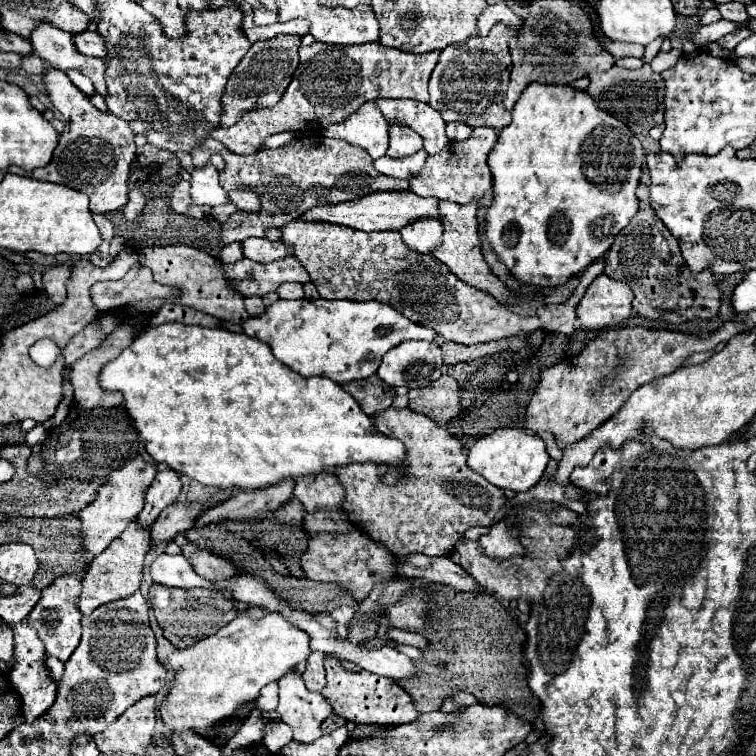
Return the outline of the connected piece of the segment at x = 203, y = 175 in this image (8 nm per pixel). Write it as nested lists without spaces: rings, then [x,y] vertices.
[[[206,163],[200,169],[192,171],[192,199],[198,205],[218,207],[228,203],[228,193],[218,183],[218,171],[212,163]]]

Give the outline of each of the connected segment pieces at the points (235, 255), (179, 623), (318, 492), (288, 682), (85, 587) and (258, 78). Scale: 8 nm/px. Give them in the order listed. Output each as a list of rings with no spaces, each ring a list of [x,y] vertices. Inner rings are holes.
[[[232,243],[232,245],[226,245],[222,251],[220,251],[220,261],[224,263],[234,263],[234,261],[240,261],[244,255],[240,251],[240,243]]]
[[[158,583],[150,587],[148,593],[150,607],[156,615],[156,621],[160,629],[164,631],[164,637],[176,647],[176,649],[188,649],[200,639],[206,639],[208,635],[214,635],[220,627],[228,625],[234,617],[234,601],[226,597],[222,591],[212,589],[168,589]]]
[[[326,471],[324,475],[316,475],[314,479],[300,479],[294,487],[294,495],[308,513],[314,513],[324,507],[342,507],[346,491],[338,483],[336,475]]]
[[[286,673],[280,681],[280,705],[278,705],[278,715],[284,723],[288,723],[294,731],[294,739],[304,741],[304,743],[312,743],[316,739],[322,737],[322,722],[333,712],[332,706],[326,701],[320,692],[311,692],[304,687],[304,681],[300,675]]]
[[[132,519],[132,523],[120,533],[120,537],[116,537],[106,551],[102,551],[96,559],[92,559],[88,573],[82,579],[82,597],[80,597],[80,613],[88,615],[92,613],[96,607],[110,603],[110,601],[118,601],[118,599],[126,599],[128,595],[132,595],[134,591],[138,591],[140,581],[142,581],[142,567],[144,567],[144,559],[152,549],[152,537],[150,537],[150,529],[148,531],[140,531],[140,527],[136,527],[136,519]]]
[[[278,35],[268,41],[254,43],[244,59],[240,61],[240,67],[232,73],[228,79],[226,91],[222,95],[222,105],[224,105],[224,115],[222,115],[222,125],[230,127],[234,125],[240,117],[244,117],[248,111],[260,109],[260,107],[272,107],[278,103],[282,97],[284,89],[288,87],[292,73],[294,73],[300,63],[298,49],[300,47],[300,37],[298,35]],[[278,39],[284,39],[284,43],[278,47]]]

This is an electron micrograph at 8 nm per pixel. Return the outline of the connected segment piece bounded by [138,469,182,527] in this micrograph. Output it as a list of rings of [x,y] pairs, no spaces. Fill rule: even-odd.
[[[172,469],[158,471],[156,479],[152,481],[152,485],[146,491],[146,505],[138,515],[140,527],[150,527],[156,521],[156,517],[178,499],[180,487],[182,487],[182,483],[180,483],[180,477],[176,471],[172,471]]]

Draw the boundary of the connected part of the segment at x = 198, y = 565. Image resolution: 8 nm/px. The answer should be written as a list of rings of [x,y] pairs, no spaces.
[[[176,535],[174,541],[180,545],[184,557],[190,561],[190,565],[194,567],[194,571],[196,571],[200,577],[204,577],[204,579],[208,579],[208,581],[220,581],[220,579],[230,579],[232,575],[236,575],[236,567],[234,567],[232,563],[228,563],[228,561],[222,559],[222,557],[212,555],[212,553],[206,551],[206,549],[196,547],[196,545],[190,543],[184,535]]]

